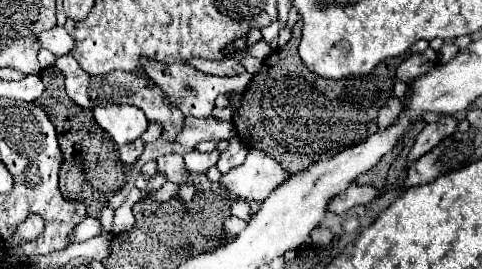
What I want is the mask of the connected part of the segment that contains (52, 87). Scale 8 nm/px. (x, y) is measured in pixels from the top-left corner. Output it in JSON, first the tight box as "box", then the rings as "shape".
{"box":[35,67,81,137],"shape":[[[47,67],[41,71],[41,79],[45,83],[45,93],[35,99],[35,105],[41,105],[49,119],[53,121],[57,135],[65,137],[65,133],[73,133],[77,129],[77,121],[81,121],[81,107],[75,105],[65,93],[63,73],[57,67]]]}

